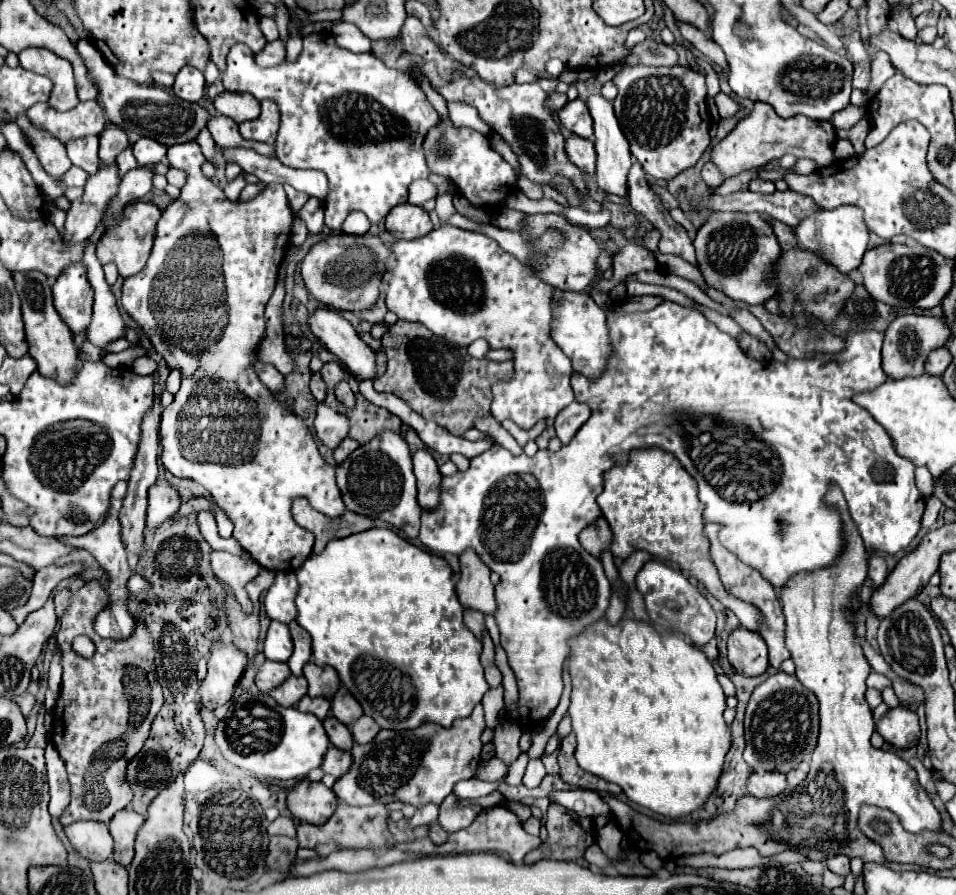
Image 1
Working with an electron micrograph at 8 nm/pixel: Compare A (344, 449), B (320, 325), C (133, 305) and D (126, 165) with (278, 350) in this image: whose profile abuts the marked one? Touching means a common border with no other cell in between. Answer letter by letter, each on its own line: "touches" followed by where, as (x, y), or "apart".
A: apart
B: apart
C: touches (265, 323)
D: apart

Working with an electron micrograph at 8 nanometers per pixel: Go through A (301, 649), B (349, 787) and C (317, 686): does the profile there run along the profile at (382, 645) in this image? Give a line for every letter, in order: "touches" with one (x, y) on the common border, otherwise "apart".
A: touches (308, 634)
B: touches (431, 721)
C: touches (331, 667)

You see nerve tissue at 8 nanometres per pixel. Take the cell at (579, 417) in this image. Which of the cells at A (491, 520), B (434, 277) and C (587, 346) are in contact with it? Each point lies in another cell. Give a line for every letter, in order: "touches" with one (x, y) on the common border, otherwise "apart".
A: touches (585, 422)
B: touches (562, 409)
C: apart

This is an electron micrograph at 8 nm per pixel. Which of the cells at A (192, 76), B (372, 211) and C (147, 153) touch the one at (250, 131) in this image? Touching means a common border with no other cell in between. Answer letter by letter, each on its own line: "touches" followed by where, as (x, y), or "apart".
A: apart
B: touches (279, 113)
C: apart

